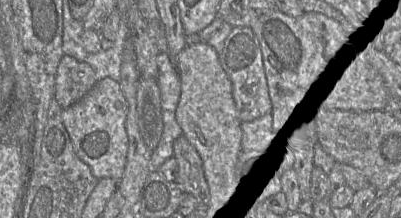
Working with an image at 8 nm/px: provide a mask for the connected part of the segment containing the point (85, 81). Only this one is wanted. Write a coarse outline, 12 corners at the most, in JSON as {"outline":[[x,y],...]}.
{"outline":[[64,54],[54,98],[66,109],[97,82],[88,63]]}

